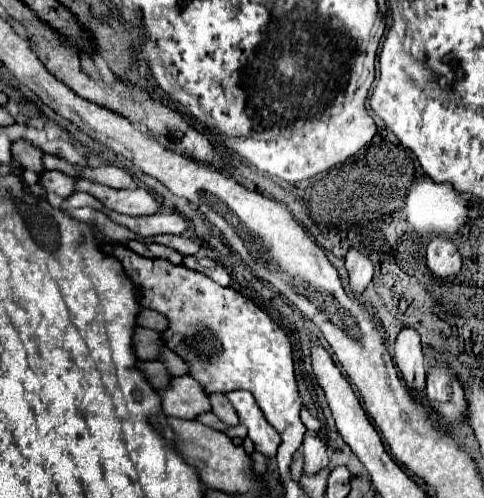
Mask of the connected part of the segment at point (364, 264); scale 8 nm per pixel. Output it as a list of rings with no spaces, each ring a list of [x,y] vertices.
[[[350,249],[346,255],[346,269],[348,269],[348,277],[350,277],[350,289],[354,291],[356,297],[360,297],[372,281],[374,265],[366,255],[362,255],[356,249]]]

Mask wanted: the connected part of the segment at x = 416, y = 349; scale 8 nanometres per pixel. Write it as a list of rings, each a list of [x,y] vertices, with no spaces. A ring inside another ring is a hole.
[[[404,327],[400,331],[396,339],[396,347],[394,347],[394,359],[408,389],[424,391],[426,367],[424,367],[422,347],[420,347],[420,335],[414,329]]]

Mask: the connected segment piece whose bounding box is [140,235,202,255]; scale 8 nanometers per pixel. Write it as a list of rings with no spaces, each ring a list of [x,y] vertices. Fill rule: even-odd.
[[[156,235],[156,237],[144,237],[140,241],[142,243],[160,243],[160,245],[166,245],[166,247],[170,247],[170,249],[182,253],[182,255],[196,255],[202,249],[196,241],[192,241],[188,237],[180,237],[180,235]]]

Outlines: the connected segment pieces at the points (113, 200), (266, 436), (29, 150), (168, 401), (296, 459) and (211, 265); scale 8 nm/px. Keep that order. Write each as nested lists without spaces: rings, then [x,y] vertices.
[[[76,179],[74,189],[90,193],[100,203],[108,205],[108,209],[124,213],[124,215],[152,215],[152,213],[158,211],[156,199],[142,187],[136,187],[132,191],[130,189],[118,191],[118,189],[96,185],[96,183],[90,183],[90,181],[84,181],[84,179]]]
[[[228,391],[224,393],[232,407],[238,413],[238,419],[248,429],[248,437],[254,443],[254,449],[262,453],[266,459],[276,457],[276,449],[280,445],[278,431],[266,421],[262,409],[256,405],[252,393],[248,391]]]
[[[16,141],[12,143],[12,149],[10,149],[12,157],[28,171],[34,171],[34,173],[40,173],[44,171],[40,161],[42,161],[42,153],[40,149],[36,149],[34,145],[28,145],[26,141]]]
[[[190,375],[172,377],[168,389],[158,389],[156,393],[162,397],[162,413],[168,415],[168,417],[178,417],[178,419],[196,419],[196,415],[210,411],[208,395],[202,393],[200,383],[198,383],[196,379],[192,379]]]
[[[300,447],[300,449],[294,453],[294,457],[292,457],[292,463],[290,463],[290,475],[292,475],[294,481],[298,481],[300,475],[302,475],[302,447]]]
[[[184,257],[182,263],[184,263],[188,269],[194,269],[194,271],[210,277],[212,281],[216,281],[216,283],[222,285],[222,287],[228,287],[228,285],[230,285],[230,275],[228,275],[228,271],[226,271],[220,263],[216,263],[214,259],[210,259],[210,257]]]

